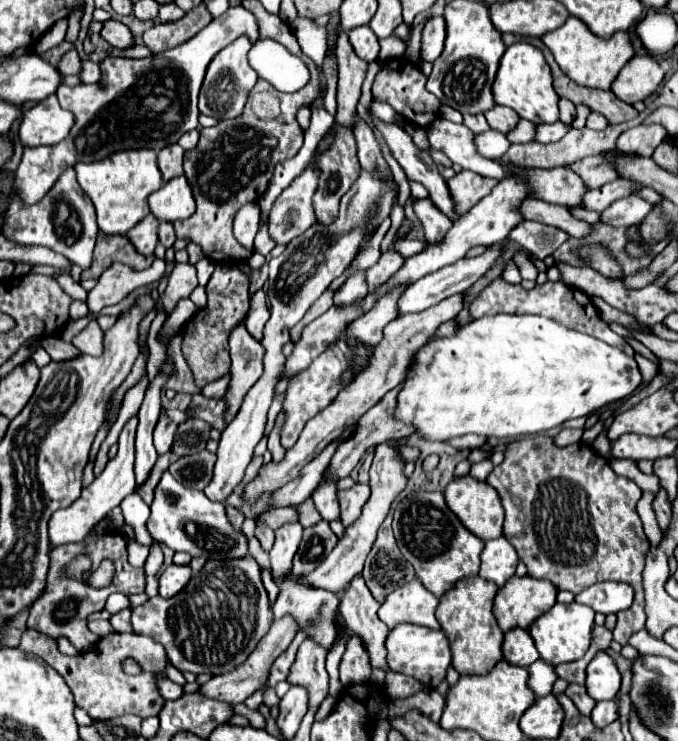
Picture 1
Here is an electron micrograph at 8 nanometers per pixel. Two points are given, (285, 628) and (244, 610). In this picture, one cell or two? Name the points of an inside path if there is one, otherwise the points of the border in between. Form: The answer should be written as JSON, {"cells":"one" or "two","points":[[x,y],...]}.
{"cells":"two","points":[[213,676],[231,673],[236,667],[244,663],[262,640],[262,637],[268,633],[275,619]]}

